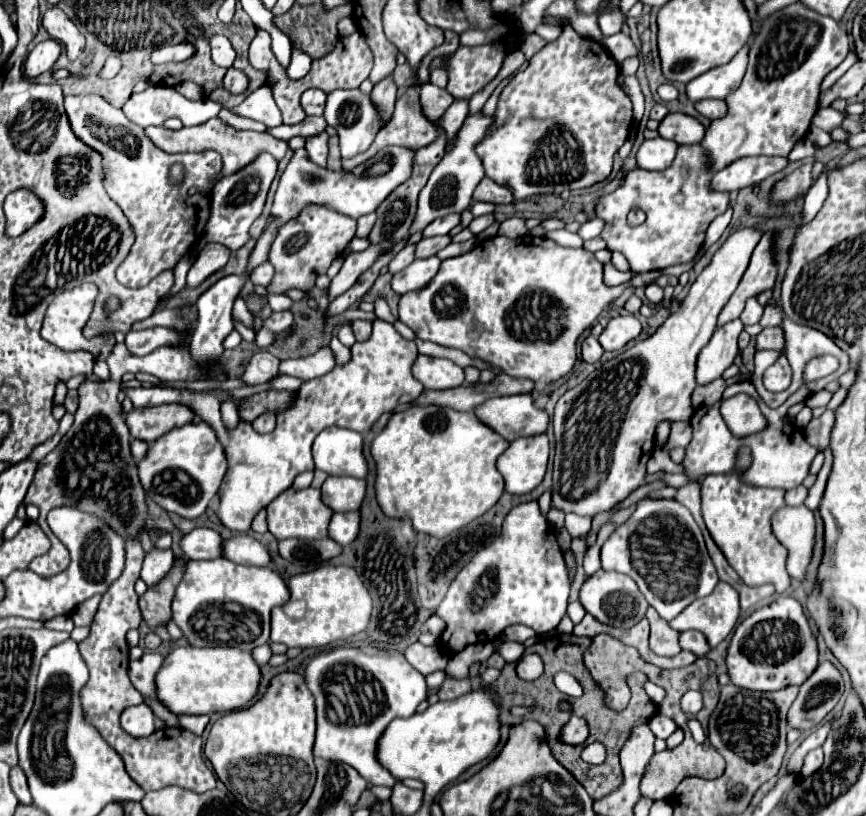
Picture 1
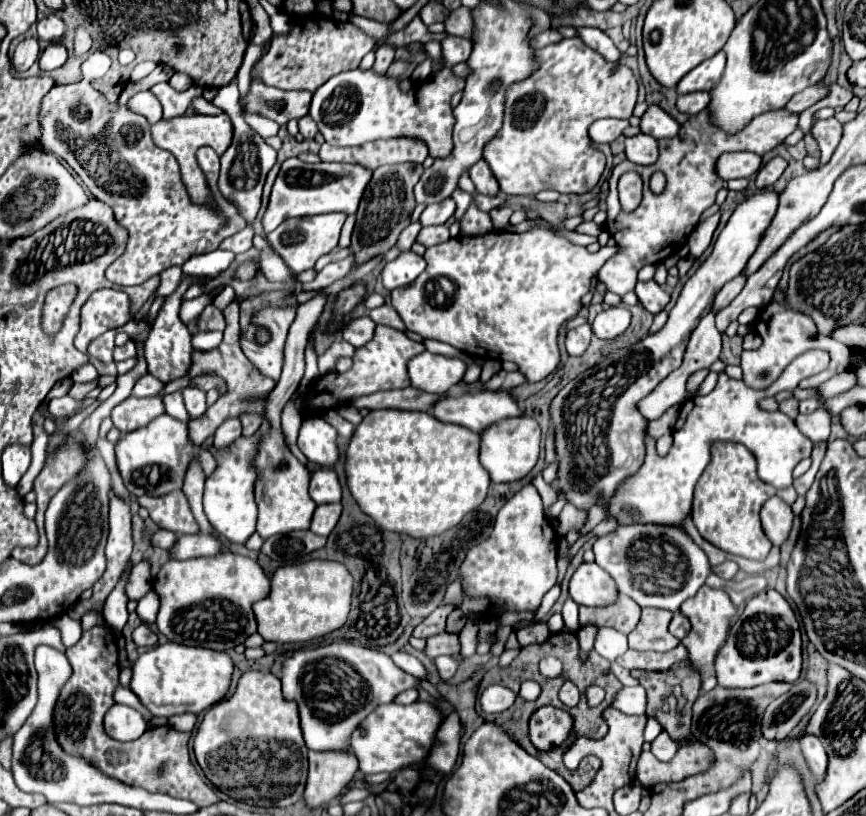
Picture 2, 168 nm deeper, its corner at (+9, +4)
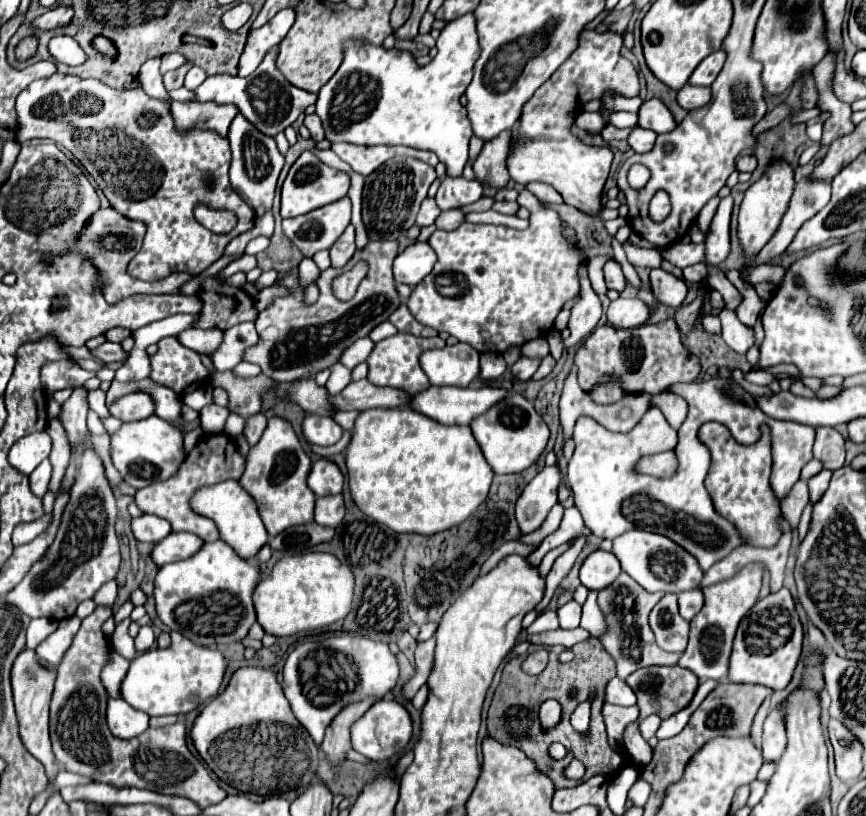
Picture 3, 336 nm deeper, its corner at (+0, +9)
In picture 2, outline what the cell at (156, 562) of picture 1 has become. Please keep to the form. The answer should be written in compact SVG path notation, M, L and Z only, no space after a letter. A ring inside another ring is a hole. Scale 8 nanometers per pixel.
M154 588L148 590L146 596L142 596L138 600L138 616L144 624L154 624L156 622L156 614L158 614L158 608L160 608L160 600L158 600L158 594L154 592Z

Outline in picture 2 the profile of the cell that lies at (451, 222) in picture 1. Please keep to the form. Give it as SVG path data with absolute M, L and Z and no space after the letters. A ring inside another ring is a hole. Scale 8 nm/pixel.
M444 200L442 204L432 204L432 206L426 206L422 216L420 216L420 224L422 226L438 226L438 224L444 224L448 218L454 216L454 210L456 210L456 204L454 200Z

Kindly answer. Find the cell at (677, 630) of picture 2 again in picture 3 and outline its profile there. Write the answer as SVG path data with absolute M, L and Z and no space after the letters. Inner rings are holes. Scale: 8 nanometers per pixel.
M701 589L681 591L681 593L677 593L677 599L679 599L679 613L687 621L691 621L695 617L695 613L699 613L701 607L703 607L703 593L701 593Z

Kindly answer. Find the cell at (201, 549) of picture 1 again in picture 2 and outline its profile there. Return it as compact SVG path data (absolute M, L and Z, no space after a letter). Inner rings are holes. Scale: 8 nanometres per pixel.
M158 530L156 534L152 534L152 544L158 548L164 548L164 550L172 550L176 540L178 540L178 534L170 532L170 530Z

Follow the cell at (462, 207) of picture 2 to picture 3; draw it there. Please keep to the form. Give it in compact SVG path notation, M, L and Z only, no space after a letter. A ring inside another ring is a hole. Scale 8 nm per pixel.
M465 13L443 27L437 39L437 55L425 67L419 67L409 51L399 51L395 47L385 49L383 45L373 45L363 39L345 41L343 63L337 73L321 87L317 99L317 115L323 121L325 139L329 143L347 141L355 145L407 145L415 149L427 149L447 165L449 175L461 175L469 157L469 139L473 131L467 111L459 99L471 83L473 63L477 57L479 43L473 13Z

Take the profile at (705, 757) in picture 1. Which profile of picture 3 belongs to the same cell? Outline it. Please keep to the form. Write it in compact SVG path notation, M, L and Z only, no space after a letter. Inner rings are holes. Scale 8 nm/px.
M643 667L637 669L635 673L629 675L629 679L625 679L625 683L635 691L637 695L637 707L641 711L641 719L653 715L653 713L677 713L683 707L689 705L689 701L695 695L695 689L699 685L699 681L695 679L695 675L683 667Z

